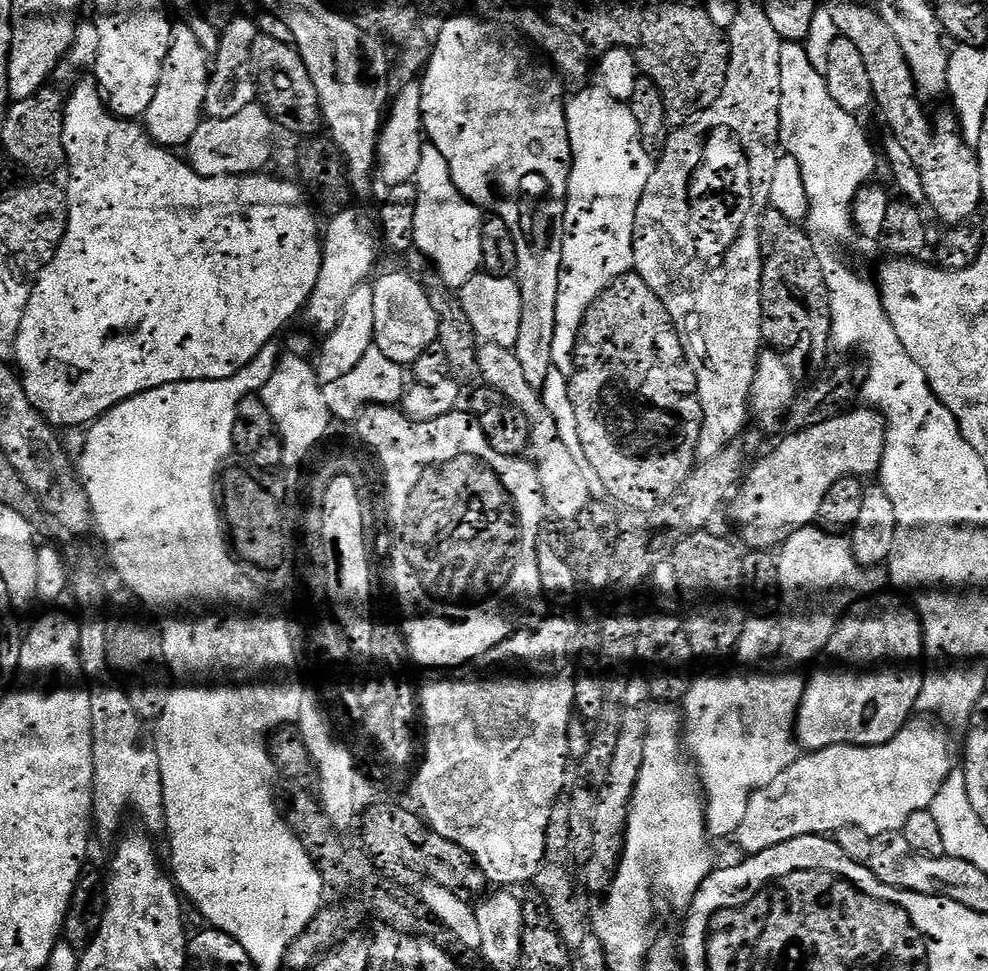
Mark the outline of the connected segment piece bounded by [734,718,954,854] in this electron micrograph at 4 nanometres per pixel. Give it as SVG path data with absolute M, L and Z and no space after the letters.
M932 718L920 719L924 720L909 720L888 744L873 748L839 744L801 755L794 766L786 766L786 770L782 770L782 774L778 774L770 786L762 786L762 790L752 795L750 806L746 806L746 815L742 817L742 826L738 826L736 831L734 843L744 854L755 854L799 836L835 834L848 824L858 830L866 830L866 834L871 836L903 830L910 814L931 809L938 790L942 790L946 778L954 771L953 765L940 764L941 725Z

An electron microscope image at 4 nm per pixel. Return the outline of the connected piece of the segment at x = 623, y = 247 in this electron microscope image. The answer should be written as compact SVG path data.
M603 86L584 88L567 101L564 113L568 119L568 133L572 147L572 173L568 179L568 201L564 215L564 241L562 242L562 270L558 278L558 314L554 314L554 354L552 367L564 376L574 371L576 339L586 310L620 276L634 268L634 222L646 182L654 167L653 153L642 146L638 122L625 101L610 95Z

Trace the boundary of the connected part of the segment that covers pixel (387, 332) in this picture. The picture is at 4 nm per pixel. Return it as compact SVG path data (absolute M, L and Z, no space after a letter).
M388 272L372 284L374 290L374 347L386 358L403 366L411 366L423 352L429 351L438 340L438 316L423 283L404 272Z

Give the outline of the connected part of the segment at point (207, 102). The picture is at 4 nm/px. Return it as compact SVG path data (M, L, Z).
M237 14L227 21L226 27L220 32L220 48L214 53L214 67L210 72L206 98L204 99L204 116L210 120L234 118L234 114L242 114L246 106L257 103L258 89L254 79L252 67L252 44L258 35L258 24L255 19L247 20L243 14Z

